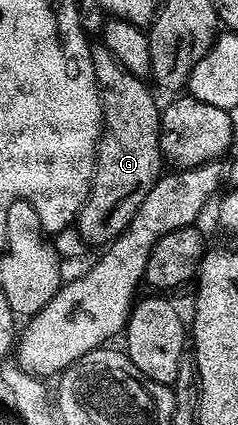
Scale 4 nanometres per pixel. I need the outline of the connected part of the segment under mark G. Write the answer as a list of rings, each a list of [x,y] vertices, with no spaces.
[[[101,42],[91,47],[92,62],[102,95],[102,136],[94,163],[94,181],[88,198],[78,212],[76,227],[87,245],[109,246],[130,225],[140,202],[164,172],[162,147],[158,141],[160,104],[150,93],[151,85],[143,77],[125,68]]]

